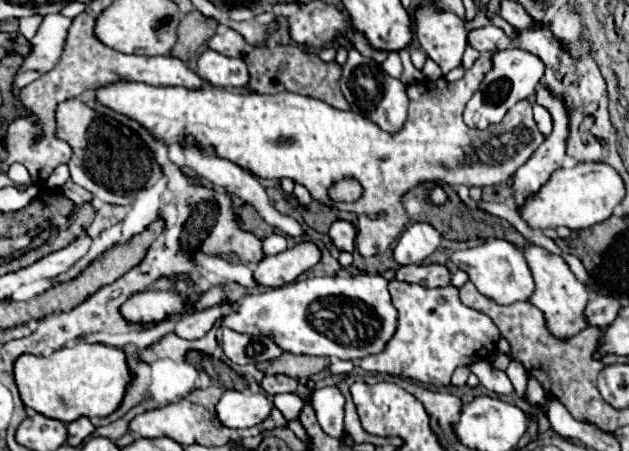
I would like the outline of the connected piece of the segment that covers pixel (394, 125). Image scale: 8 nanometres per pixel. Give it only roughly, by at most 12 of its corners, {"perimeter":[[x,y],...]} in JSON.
{"perimeter":[[349,49],[339,85],[387,133],[407,119],[405,85]]}

